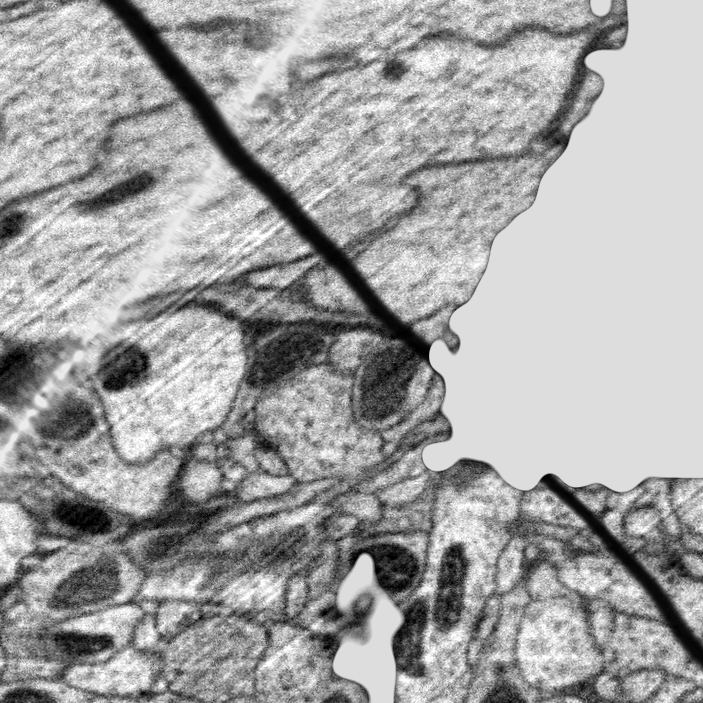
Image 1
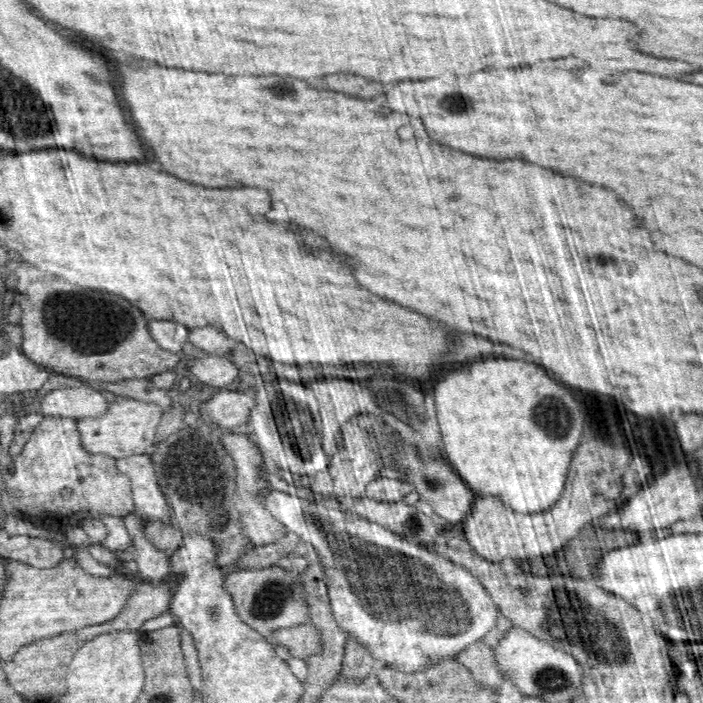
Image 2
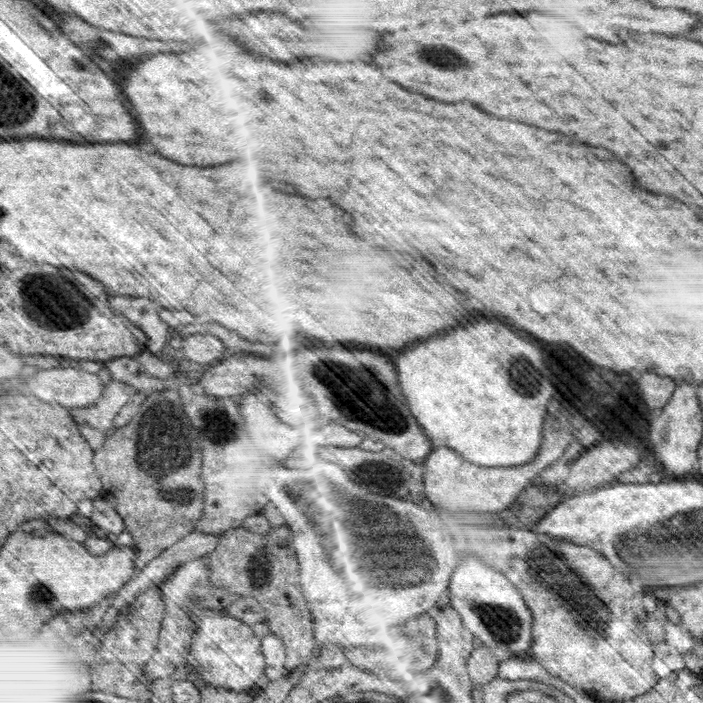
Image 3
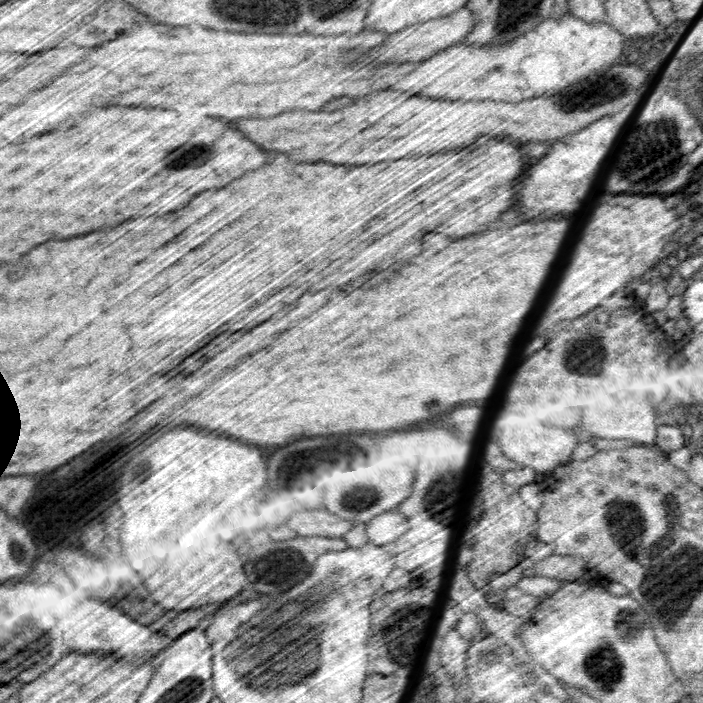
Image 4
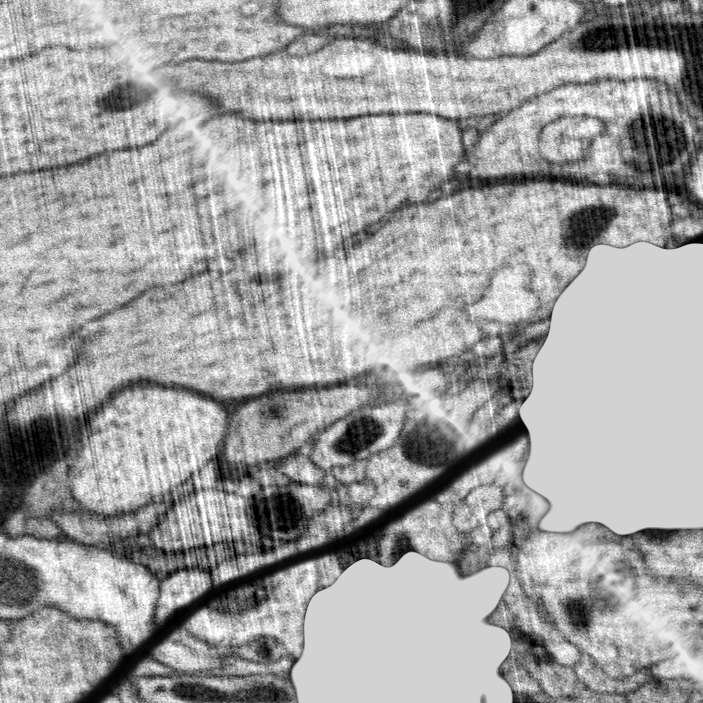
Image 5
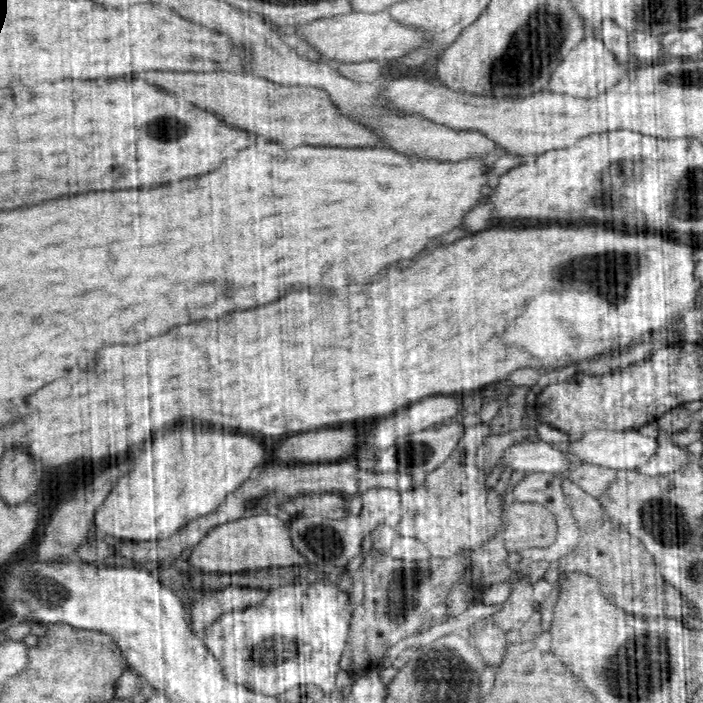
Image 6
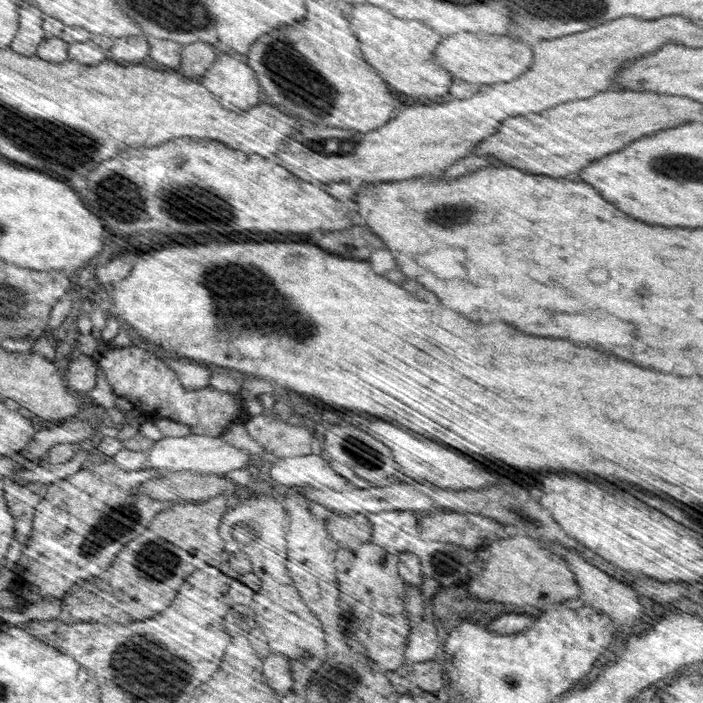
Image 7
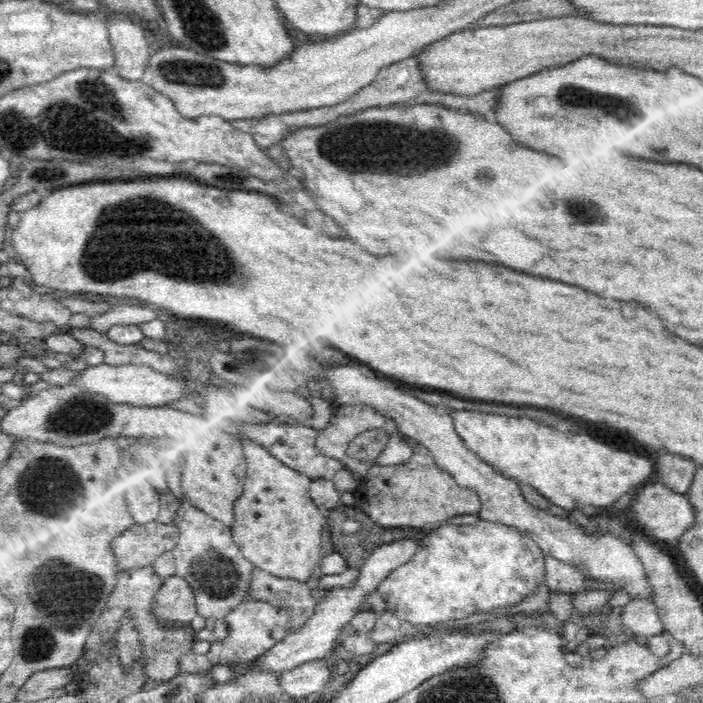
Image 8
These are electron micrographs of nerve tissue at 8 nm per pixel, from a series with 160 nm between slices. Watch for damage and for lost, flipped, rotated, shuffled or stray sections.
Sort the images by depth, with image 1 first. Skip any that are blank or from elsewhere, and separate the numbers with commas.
1, 2, 3, 4, 5, 6, 7, 8

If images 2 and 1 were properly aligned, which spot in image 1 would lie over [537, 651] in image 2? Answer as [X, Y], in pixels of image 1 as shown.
[124, 617]

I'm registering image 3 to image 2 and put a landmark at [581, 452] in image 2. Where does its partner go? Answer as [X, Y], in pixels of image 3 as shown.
[548, 396]

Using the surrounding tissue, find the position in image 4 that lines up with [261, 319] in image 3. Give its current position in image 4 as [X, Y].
[424, 383]

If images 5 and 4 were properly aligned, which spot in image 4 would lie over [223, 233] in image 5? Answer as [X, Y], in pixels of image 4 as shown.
[258, 299]

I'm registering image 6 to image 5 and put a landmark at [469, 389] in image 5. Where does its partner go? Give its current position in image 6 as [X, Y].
[497, 410]

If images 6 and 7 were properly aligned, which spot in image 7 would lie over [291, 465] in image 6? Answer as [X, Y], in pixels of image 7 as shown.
[499, 484]

